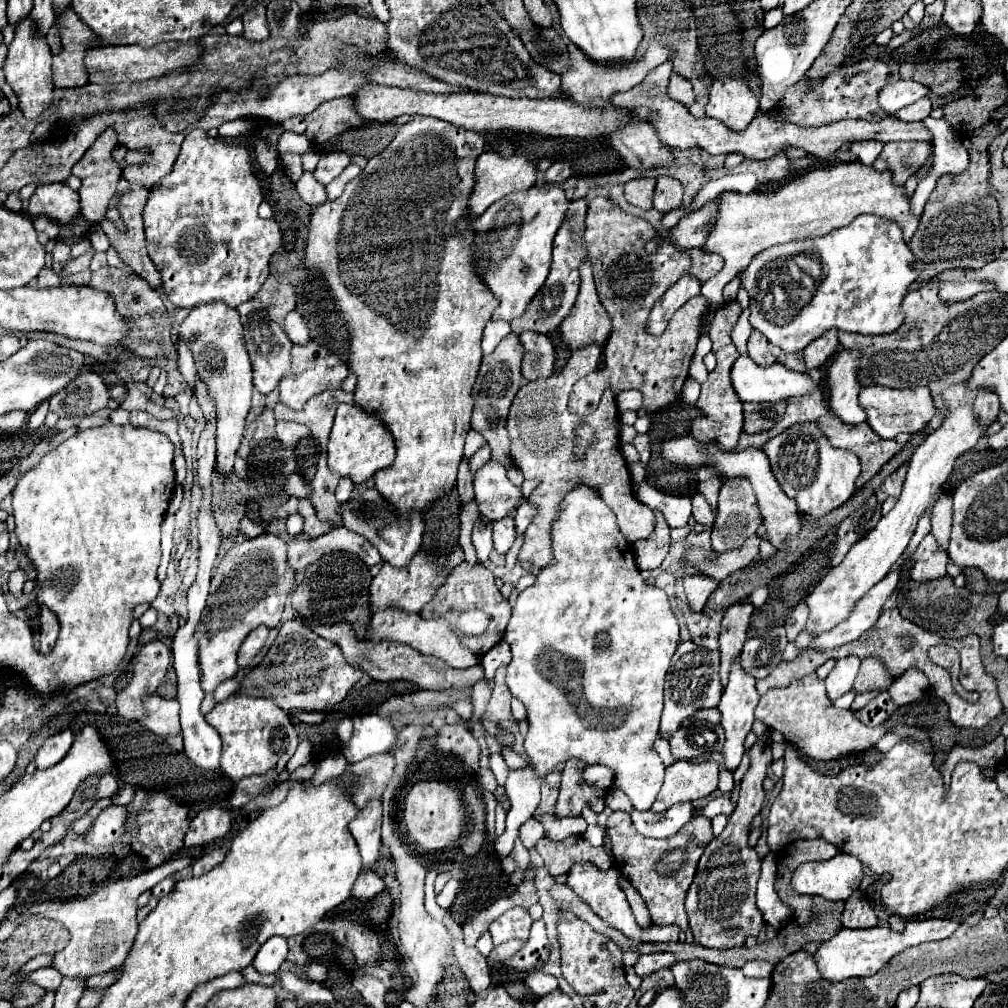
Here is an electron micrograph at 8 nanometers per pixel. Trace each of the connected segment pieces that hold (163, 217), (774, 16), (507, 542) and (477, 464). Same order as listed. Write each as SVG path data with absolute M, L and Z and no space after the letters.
M192 129L180 149L180 155L174 163L174 169L170 175L166 175L164 179L160 179L156 185L152 185L148 201L144 205L142 217L144 217L144 231L146 231L146 245L148 245L148 253L150 259L154 261L154 265L158 267L160 279L162 279L162 289L168 295L168 299L176 305L176 307L196 307L196 305L204 305L204 303L212 303L212 301L224 301L228 307L238 307L240 303L252 299L256 295L256 291L264 285L268 273L270 273L270 257L280 249L282 245L282 231L280 225L276 223L276 219L260 219L258 217L258 205L262 203L264 195L262 195L262 185L260 179L256 177L254 171L254 159L250 157L248 149L244 145L236 145L236 143L226 143L222 139L210 137L208 131L204 129Z
M776 7L776 9L772 9L772 11L766 11L764 27L766 27L766 29L776 27L776 25L782 21L782 17L784 17L784 13L782 13L782 9L780 9L780 7Z
M504 517L500 521L492 523L492 539L494 539L494 549L498 553L508 553L508 549L512 547L514 539L516 539L516 531L514 531L514 519L512 517Z
M482 447L480 451L476 451L470 459L468 459L468 463L470 463L470 473L472 473L472 477L476 475L476 471L484 465L484 463L488 463L488 460L491 459L491 449L488 447Z

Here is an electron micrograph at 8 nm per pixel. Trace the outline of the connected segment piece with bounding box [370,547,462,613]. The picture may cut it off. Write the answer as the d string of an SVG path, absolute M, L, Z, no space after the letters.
M454 547L454 551L450 555L440 555L436 559L436 555L430 553L416 553L416 557L410 561L408 567L404 569L396 569L388 563L384 563L382 571L378 573L378 577L372 579L370 585L370 609L372 613L378 609L388 609L388 607L396 607L396 609L404 609L408 613L418 613L436 593L436 589L446 581L450 569L454 565L458 565L462 561L462 549Z

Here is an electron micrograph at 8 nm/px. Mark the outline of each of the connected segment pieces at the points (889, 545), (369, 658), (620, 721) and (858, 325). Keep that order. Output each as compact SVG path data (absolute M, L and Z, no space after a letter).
M958 407L948 413L948 417L944 419L944 423L938 431L934 431L932 435L928 435L924 439L924 443L914 451L914 455L910 459L910 467L908 467L908 473L904 479L902 495L898 497L894 509L890 513L882 515L882 519L876 523L876 527L868 535L864 535L860 541L856 541L856 545L852 545L852 549L848 551L844 561L840 565L832 567L826 573L826 577L814 587L814 591L806 597L806 605L810 609L808 623L806 623L804 631L794 639L794 645L800 651L808 649L810 639L814 639L816 635L830 631L838 623L846 621L850 611L854 609L854 605L878 581L882 581L888 575L892 565L900 559L900 555L908 547L920 517L932 507L936 491L942 487L942 483L952 473L956 457L970 451L984 433L986 431L980 429L980 425L976 425L976 415L974 415L972 407Z
M310 625L312 631L316 631L320 637L336 643L346 661L350 661L350 665L362 669L366 675L370 675L376 681L396 681L396 679L408 679L418 683L422 689L430 689L430 691L442 691L442 689L450 689L450 687L472 687L474 683L478 683L480 679L484 679L484 667L478 663L474 667L468 669L454 669L450 667L446 661L436 659L436 657L420 657L418 653L412 653L412 649L404 649L402 645L384 645L384 649L360 649L360 641L354 637L352 627L350 625Z
M578 485L574 487L564 499L562 499L562 505L560 505L560 515L558 519L552 523L552 555L554 559L550 561L550 565L542 567L538 573L536 573L536 581L534 585L530 585L528 589L524 589L518 599L516 599L516 605L512 609L512 617L510 617L510 623L506 627L506 633L504 633L504 639L510 643L512 647L512 661L506 669L506 685L510 689L510 693L520 699L526 707L526 713L528 713L528 735L526 735L526 741L524 741L524 749L526 753L530 755L532 759L532 765L526 765L524 769L518 769L518 771L510 771L508 775L508 781L504 785L506 789L506 795L512 803L512 809L508 811L508 819L506 819L506 833L500 835L496 841L494 841L494 847L498 851L500 857L508 857L512 847L514 847L514 841L518 837L518 829L520 825L530 819L540 803L540 777L546 775L550 769L554 769L558 763L564 763L568 761L570 757L576 757L576 759L582 759L586 761L588 765L604 765L604 767L610 767L616 771L616 781L614 781L614 787L620 787L628 797L630 801L634 803L634 807L638 811L648 811L652 807L652 803L656 801L656 795L660 791L660 785L664 781L664 763L660 759L660 755L652 749L652 743L654 739L658 737L658 727L660 727L660 715L662 715L662 687L664 687L664 677L668 673L668 667L670 667L670 659L676 651L676 645L678 645L678 621L676 621L676 615L672 613L670 609L670 603L668 603L668 597L662 589L658 587L652 587L648 583L644 583L644 579L640 577L640 569L636 565L636 559L634 559L634 551L632 551L632 545L622 537L618 525L616 525L616 515L612 513L612 509L602 501L602 497L598 495L596 489L590 489L586 485Z
M864 213L848 227L836 229L824 237L792 241L788 245L778 245L776 249L766 249L766 253L756 255L746 267L742 283L752 297L752 327L764 333L772 345L782 349L782 353L798 353L828 329L854 331L862 335L886 335L898 331L904 323L904 313L900 309L902 299L906 297L908 287L920 279L922 269L924 263L916 261L896 221Z

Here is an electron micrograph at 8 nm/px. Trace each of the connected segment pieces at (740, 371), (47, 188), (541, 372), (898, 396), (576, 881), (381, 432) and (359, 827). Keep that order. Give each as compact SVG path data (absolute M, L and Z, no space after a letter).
M738 357L738 361L734 363L732 385L734 385L740 401L752 401L752 403L764 403L764 401L774 401L776 403L776 401L782 401L782 399L808 395L816 389L816 383L806 373L790 371L780 363L770 365L770 367L760 367L750 357Z
M64 183L40 185L30 197L28 215L46 215L58 223L70 223L80 213L78 193Z
M524 331L520 335L520 343L524 349L522 357L522 375L526 381L536 381L542 377L550 377L554 369L554 345L542 333Z
M864 387L860 391L860 405L868 413L868 425L884 439L894 439L898 433L920 433L928 421L936 415L936 407L930 389L888 389L888 387Z
M576 863L572 865L572 869L568 871L568 885L614 929L620 929L626 937L632 937L636 941L652 941L652 943L668 943L668 941L678 941L678 933L680 927L678 925L652 925L648 929L642 929L636 925L632 909L628 905L626 893L622 891L622 887L618 885L618 877L616 877L616 869L610 871L600 871L594 863Z
M338 405L332 433L328 439L328 467L340 477L350 477L352 483L360 485L368 481L376 471L390 467L394 461L394 441L382 421L362 411L358 405Z
M370 799L364 809L350 821L348 829L356 839L366 869L372 869L380 853L380 823L382 823L382 803L380 799Z

